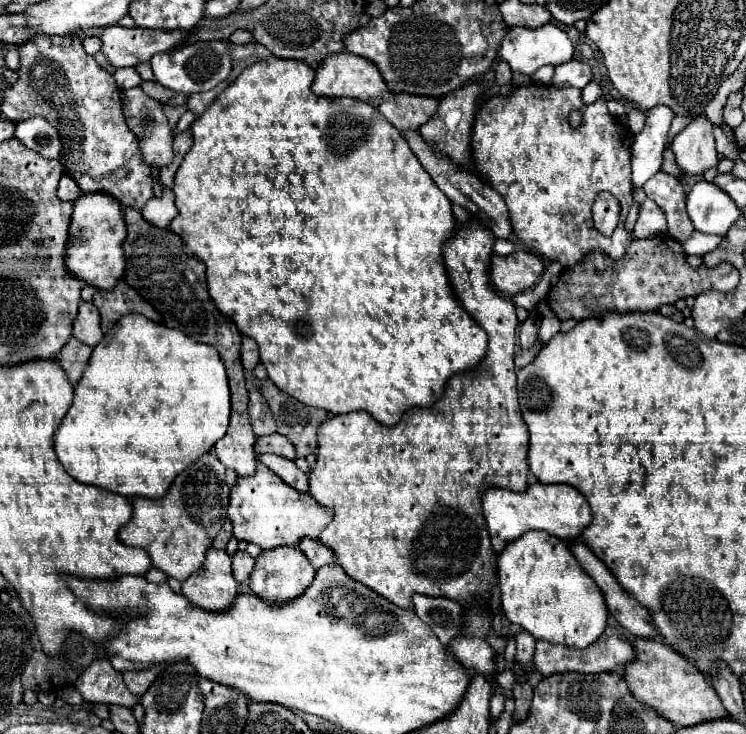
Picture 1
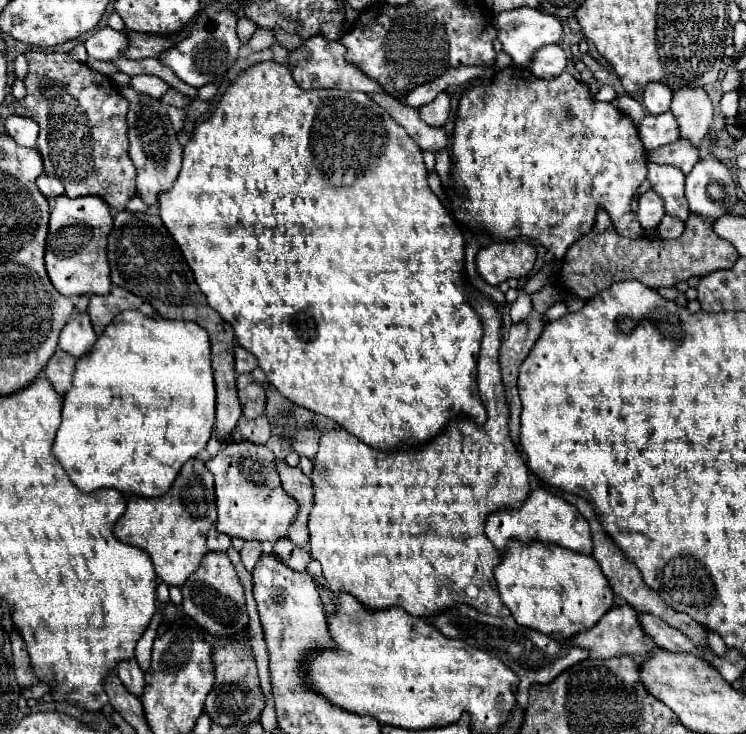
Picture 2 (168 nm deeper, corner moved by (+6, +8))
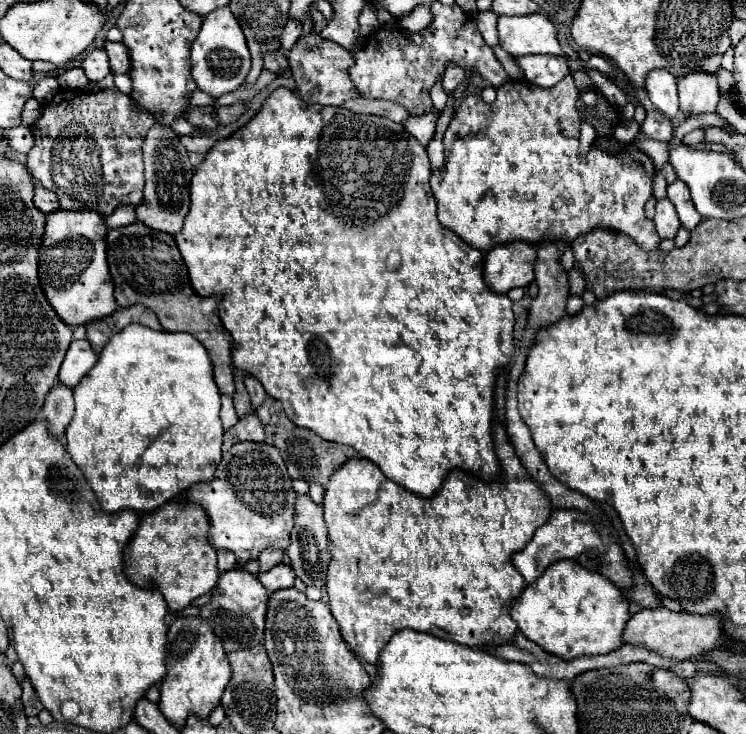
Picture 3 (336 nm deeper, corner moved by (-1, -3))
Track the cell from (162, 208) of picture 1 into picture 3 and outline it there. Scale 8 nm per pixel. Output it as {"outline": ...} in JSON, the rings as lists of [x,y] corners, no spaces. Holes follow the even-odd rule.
{"outline":[[[118,208],[114,214],[106,218],[108,228],[122,228],[122,226],[128,226],[130,222],[136,222],[134,208]]]}

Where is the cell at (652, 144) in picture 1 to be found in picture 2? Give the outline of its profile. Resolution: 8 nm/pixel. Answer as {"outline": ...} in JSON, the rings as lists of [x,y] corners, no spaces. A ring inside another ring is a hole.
{"outline":[[[653,81],[643,89],[643,105],[651,115],[661,115],[663,111],[669,111],[671,95],[673,91],[665,83]]]}

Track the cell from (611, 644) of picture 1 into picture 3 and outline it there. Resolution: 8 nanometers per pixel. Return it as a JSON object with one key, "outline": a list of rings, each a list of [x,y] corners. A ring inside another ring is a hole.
{"outline":[[[668,608],[640,610],[630,616],[626,628],[622,632],[622,642],[630,646],[642,646],[648,652],[656,652],[660,656],[670,656],[676,660],[690,660],[692,656],[700,656],[708,652],[716,644],[730,646],[728,638],[724,638],[720,628],[720,618],[714,614],[696,616],[696,614],[676,614]]]}

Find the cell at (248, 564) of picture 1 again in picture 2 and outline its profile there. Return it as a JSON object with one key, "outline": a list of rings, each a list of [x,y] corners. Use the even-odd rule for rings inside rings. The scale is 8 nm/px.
{"outline":[[[247,541],[245,547],[241,549],[241,559],[243,559],[243,565],[247,571],[253,571],[255,563],[259,561],[259,557],[263,555],[261,551],[261,543],[259,541]]]}

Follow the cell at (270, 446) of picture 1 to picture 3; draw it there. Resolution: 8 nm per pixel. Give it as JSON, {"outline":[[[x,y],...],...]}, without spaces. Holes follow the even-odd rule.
{"outline":[[[256,414],[240,418],[240,422],[224,432],[222,452],[228,452],[236,442],[266,442],[266,426]]]}

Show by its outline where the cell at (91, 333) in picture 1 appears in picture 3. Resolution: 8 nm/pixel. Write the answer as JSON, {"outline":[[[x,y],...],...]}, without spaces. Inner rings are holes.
{"outline":[[[72,340],[64,362],[60,366],[60,374],[58,374],[58,382],[74,388],[82,376],[96,364],[98,354],[92,352],[88,340]]]}

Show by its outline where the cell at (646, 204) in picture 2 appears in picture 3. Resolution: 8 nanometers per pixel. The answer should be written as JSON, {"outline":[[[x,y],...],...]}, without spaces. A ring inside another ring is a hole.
{"outline":[[[668,198],[658,200],[656,204],[656,214],[654,214],[654,224],[656,232],[660,238],[674,238],[680,224],[678,224],[678,214],[674,210],[674,204]]]}

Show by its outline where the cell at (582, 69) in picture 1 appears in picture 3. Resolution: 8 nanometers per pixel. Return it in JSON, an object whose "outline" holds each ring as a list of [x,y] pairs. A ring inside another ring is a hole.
{"outline":[[[520,56],[516,58],[518,66],[524,70],[528,82],[540,88],[552,88],[552,84],[560,82],[566,74],[570,74],[568,60],[564,56]]]}

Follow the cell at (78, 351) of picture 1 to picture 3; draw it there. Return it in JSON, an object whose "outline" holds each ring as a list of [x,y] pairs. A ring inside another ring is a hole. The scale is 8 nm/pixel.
{"outline":[[[56,384],[44,402],[44,418],[48,420],[48,428],[50,432],[64,440],[64,432],[74,416],[74,398],[72,398],[72,388],[64,388],[64,384]]]}

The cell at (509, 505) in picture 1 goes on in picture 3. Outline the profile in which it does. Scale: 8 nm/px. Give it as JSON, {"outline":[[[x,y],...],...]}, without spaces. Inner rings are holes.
{"outline":[[[554,510],[550,514],[548,522],[534,532],[534,536],[526,544],[526,548],[512,556],[512,564],[524,576],[524,580],[530,584],[552,562],[562,560],[562,558],[578,560],[584,568],[604,574],[606,578],[610,578],[620,588],[630,588],[632,586],[632,572],[626,566],[624,552],[620,550],[620,546],[612,538],[606,536],[606,532],[598,530],[598,526],[592,522],[592,518],[588,514],[584,514],[584,512],[578,512],[578,510]]]}

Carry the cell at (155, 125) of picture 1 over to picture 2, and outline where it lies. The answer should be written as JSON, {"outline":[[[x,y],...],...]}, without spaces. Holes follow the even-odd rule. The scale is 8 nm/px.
{"outline":[[[131,87],[121,89],[121,95],[129,99],[131,107],[127,113],[127,123],[129,123],[129,157],[133,159],[137,167],[137,195],[151,207],[159,201],[159,195],[169,191],[173,181],[177,179],[177,173],[181,169],[181,153],[183,147],[177,141],[177,131],[173,129],[167,109],[153,97],[137,93]]]}

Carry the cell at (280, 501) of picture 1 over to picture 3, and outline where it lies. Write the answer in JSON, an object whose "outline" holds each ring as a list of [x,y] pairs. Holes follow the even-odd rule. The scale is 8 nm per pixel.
{"outline":[[[238,442],[230,452],[222,454],[218,470],[222,476],[194,484],[188,490],[190,500],[202,504],[212,522],[208,542],[214,548],[232,550],[242,562],[258,558],[268,546],[286,550],[294,526],[296,492],[292,490],[292,480],[280,452],[270,444]]]}

